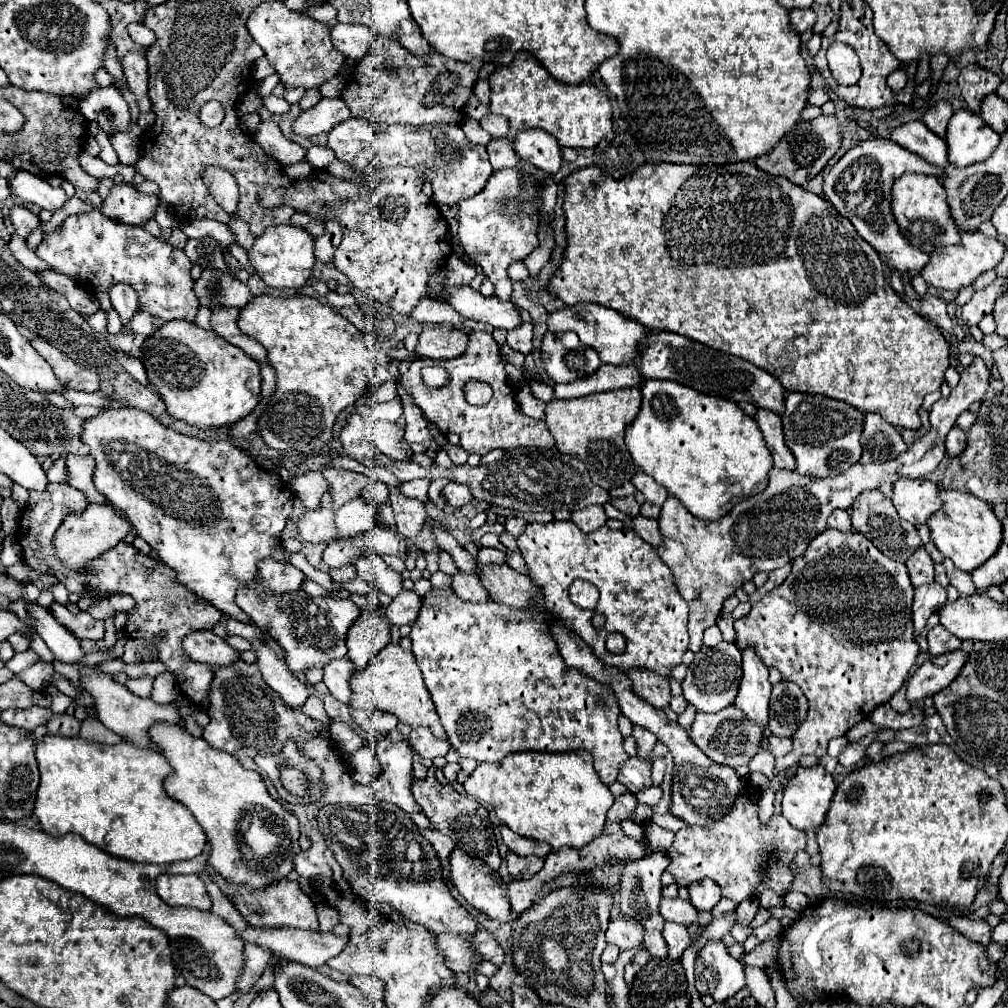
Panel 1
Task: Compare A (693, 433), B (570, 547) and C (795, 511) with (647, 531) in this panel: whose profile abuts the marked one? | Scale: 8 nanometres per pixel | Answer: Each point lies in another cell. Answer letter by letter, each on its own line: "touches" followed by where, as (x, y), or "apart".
A: apart
B: touches (642, 539)
C: touches (660, 534)

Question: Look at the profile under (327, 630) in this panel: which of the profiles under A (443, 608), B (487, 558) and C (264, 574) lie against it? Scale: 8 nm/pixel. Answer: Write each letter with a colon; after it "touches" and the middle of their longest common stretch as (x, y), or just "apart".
A: apart
B: apart
C: touches (272, 592)

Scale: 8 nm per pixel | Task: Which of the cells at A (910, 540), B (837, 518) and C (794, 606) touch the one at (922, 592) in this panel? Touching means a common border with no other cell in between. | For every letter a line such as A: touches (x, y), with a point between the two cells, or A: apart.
A: apart
B: apart
C: touches (911, 612)

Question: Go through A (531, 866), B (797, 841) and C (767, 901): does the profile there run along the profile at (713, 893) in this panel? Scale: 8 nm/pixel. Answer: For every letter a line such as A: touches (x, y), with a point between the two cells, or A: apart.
A: apart
B: touches (710, 879)
C: apart

